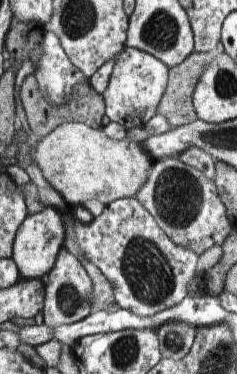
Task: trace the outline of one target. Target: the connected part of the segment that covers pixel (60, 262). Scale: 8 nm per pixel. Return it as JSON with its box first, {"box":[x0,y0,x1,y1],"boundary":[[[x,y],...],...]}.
{"box":[43,247,92,326],"boundary":[[[64,247],[56,258],[55,266],[46,276],[43,322],[46,326],[66,326],[82,321],[91,313],[92,281],[80,258]]]}

